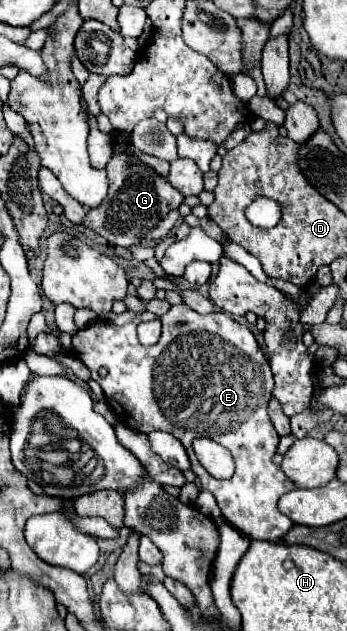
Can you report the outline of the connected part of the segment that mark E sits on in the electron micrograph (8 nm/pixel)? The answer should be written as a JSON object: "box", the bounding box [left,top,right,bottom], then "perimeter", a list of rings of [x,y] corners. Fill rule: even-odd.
{"box":[73,305,297,543],"perimeter":[[[173,305],[161,317],[163,333],[157,345],[143,347],[137,339],[137,325],[141,321],[153,321],[153,319],[155,315],[147,311],[139,313],[131,323],[125,323],[121,327],[97,319],[73,335],[73,351],[89,367],[91,377],[101,385],[109,407],[117,413],[117,417],[125,425],[143,433],[167,431],[185,445],[185,451],[191,459],[191,471],[199,477],[201,489],[207,489],[215,495],[223,517],[237,531],[241,531],[249,539],[263,539],[273,543],[281,541],[283,535],[287,535],[289,529],[293,527],[293,521],[277,509],[277,501],[281,495],[297,487],[271,459],[277,453],[277,443],[279,443],[279,435],[267,413],[267,403],[273,391],[273,373],[259,343],[255,343],[255,335],[243,323],[235,321],[231,315],[223,311],[201,315],[187,305]],[[179,321],[183,321],[185,325],[177,327]],[[99,367],[107,367],[109,375],[105,379],[97,375]],[[197,437],[209,437],[219,445],[223,445],[225,449],[229,449],[235,461],[235,473],[231,479],[219,481],[215,477],[209,477],[207,469],[197,461],[197,455],[191,447],[193,439]]]}

